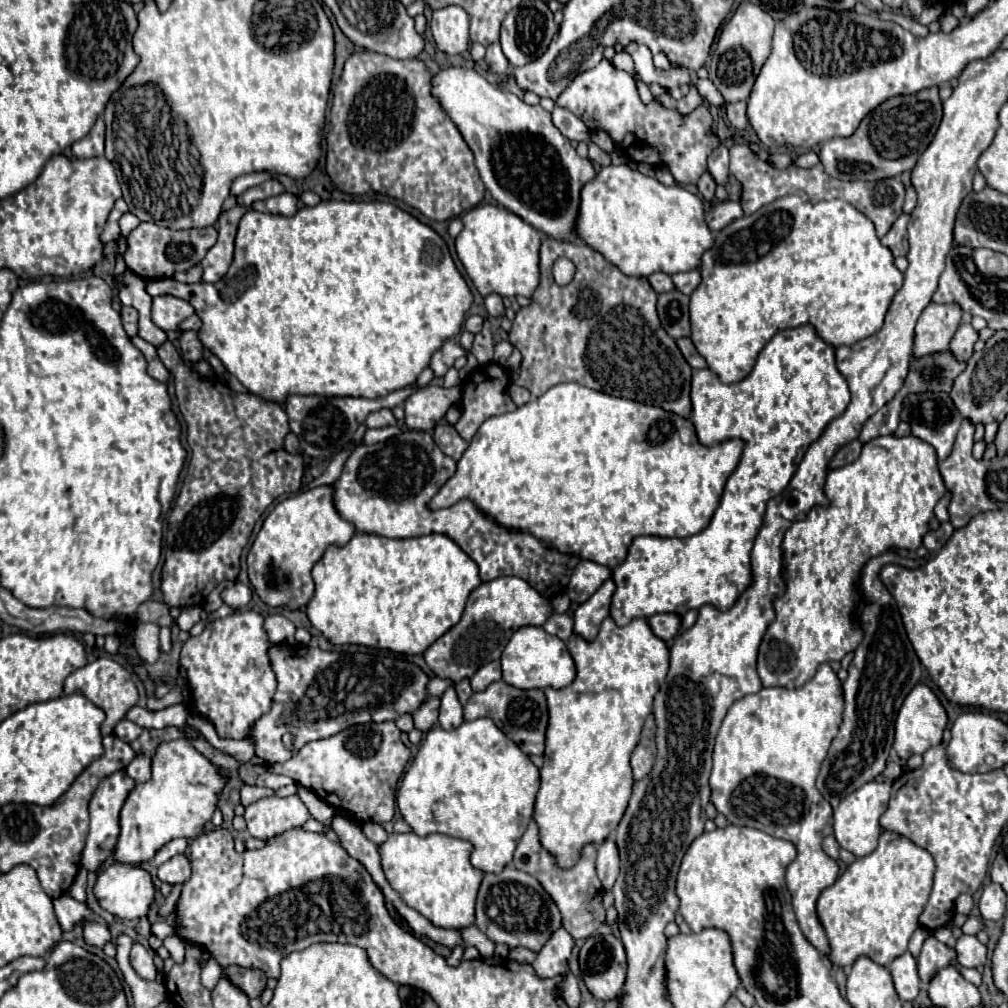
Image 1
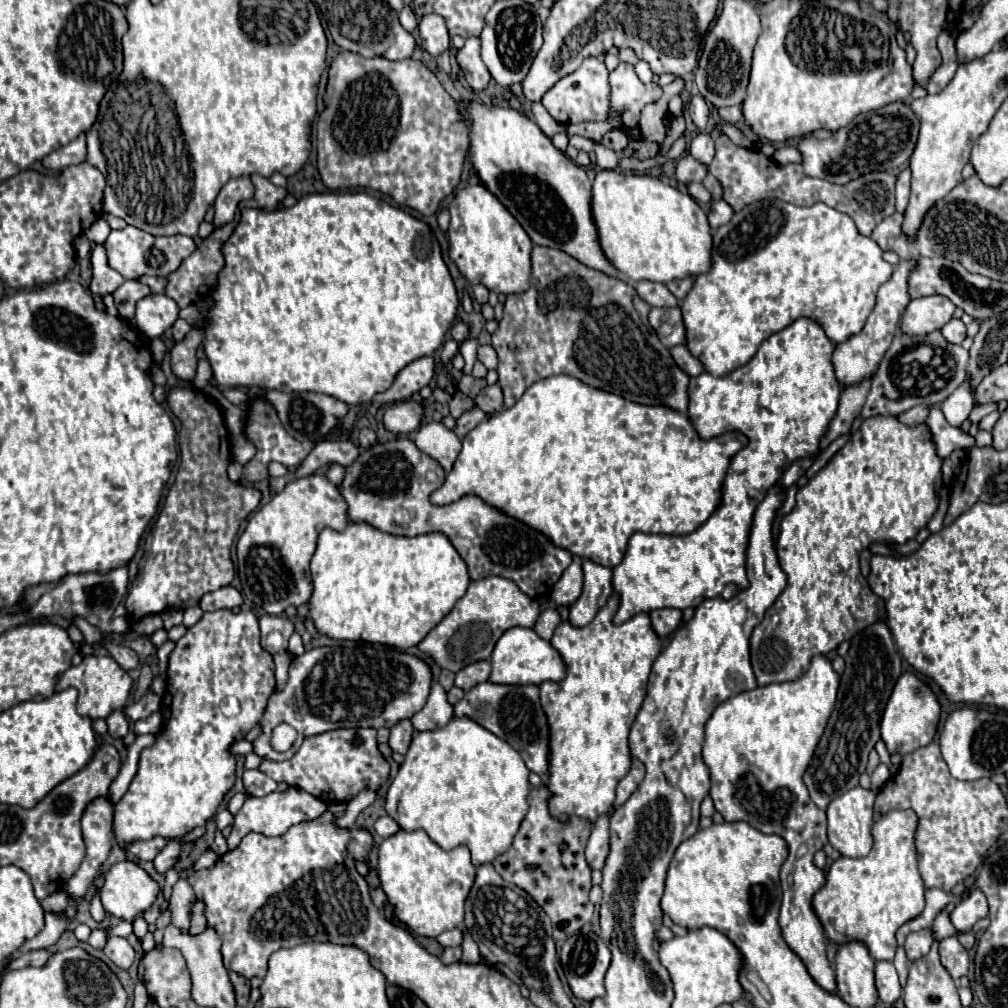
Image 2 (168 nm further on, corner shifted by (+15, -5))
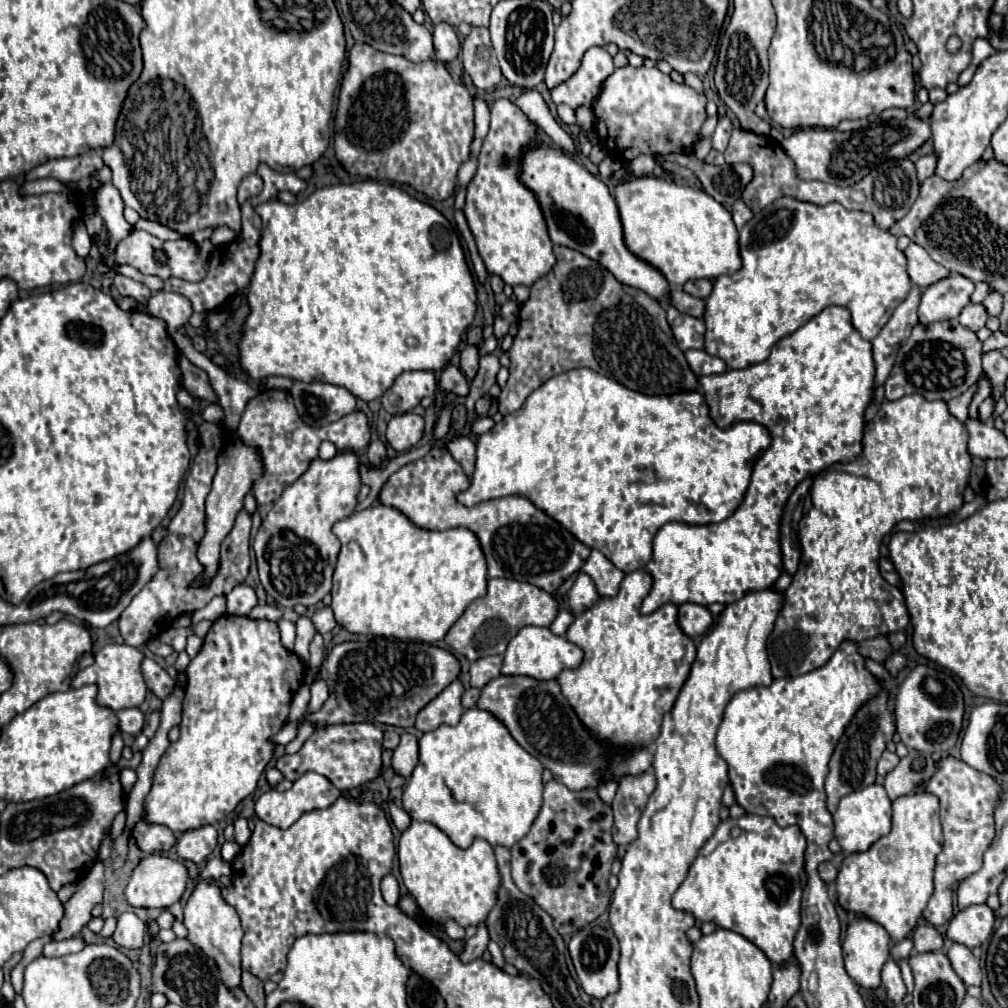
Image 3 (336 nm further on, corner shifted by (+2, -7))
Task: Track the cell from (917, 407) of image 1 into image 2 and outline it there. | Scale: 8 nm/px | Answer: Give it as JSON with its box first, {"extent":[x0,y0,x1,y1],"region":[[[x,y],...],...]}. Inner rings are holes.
{"extent":[924,407,974,459],"region":[[[930,407],[930,413],[924,421],[928,433],[932,435],[932,441],[936,445],[936,453],[940,459],[948,457],[954,449],[972,449],[974,439],[966,433],[962,433],[960,429],[950,427],[950,423],[946,421],[944,413],[940,407]]]}

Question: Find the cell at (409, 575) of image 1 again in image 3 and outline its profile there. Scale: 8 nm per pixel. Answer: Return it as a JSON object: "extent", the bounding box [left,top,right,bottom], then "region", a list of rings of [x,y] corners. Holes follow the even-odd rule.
{"extent":[333,505,487,641],"region":[[[373,505],[355,511],[349,519],[333,525],[341,541],[341,553],[333,575],[333,613],[341,627],[359,635],[395,637],[403,641],[441,641],[451,625],[463,615],[467,605],[487,591],[487,561],[479,539],[465,527],[449,531],[427,531],[413,525],[407,515],[389,505]]]}

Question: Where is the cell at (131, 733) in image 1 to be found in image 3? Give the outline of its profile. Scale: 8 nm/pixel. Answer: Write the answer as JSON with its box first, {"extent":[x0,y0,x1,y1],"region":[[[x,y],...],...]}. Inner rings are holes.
{"extent":[117,707,145,735],"region":[[[129,707],[129,709],[121,709],[117,711],[119,717],[119,729],[129,733],[129,735],[139,735],[145,723],[145,715],[137,709],[137,707]]]}

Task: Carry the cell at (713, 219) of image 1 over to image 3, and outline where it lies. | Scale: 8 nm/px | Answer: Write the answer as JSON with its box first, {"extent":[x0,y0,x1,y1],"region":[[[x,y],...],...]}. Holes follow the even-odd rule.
{"extent":[731,199,753,229],"region":[[[737,199],[735,201],[735,205],[733,205],[733,209],[731,209],[731,213],[733,213],[733,221],[735,221],[735,225],[737,225],[737,229],[741,229],[751,217],[753,217],[753,211],[741,201],[741,199]]]}

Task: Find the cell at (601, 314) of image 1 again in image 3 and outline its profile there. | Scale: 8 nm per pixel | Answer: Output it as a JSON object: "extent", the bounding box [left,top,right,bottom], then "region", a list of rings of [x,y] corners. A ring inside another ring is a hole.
{"extent":[498,245,697,415],"region":[[[555,245],[553,251],[557,257],[555,267],[531,285],[531,297],[519,309],[519,331],[509,349],[509,381],[498,397],[498,411],[502,415],[517,411],[525,399],[553,375],[581,365],[647,395],[671,395],[697,389],[697,377],[687,365],[683,351],[675,345],[675,339],[663,333],[657,321],[631,295],[623,297],[625,287],[605,267],[569,247]]]}

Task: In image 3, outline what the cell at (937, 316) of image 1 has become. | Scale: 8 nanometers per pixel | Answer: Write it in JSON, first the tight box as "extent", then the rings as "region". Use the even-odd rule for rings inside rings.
{"extent":[919,275,973,323],"region":[[[949,275],[929,285],[921,295],[919,321],[931,323],[941,319],[955,319],[961,309],[969,303],[973,293],[973,281],[963,275]]]}

